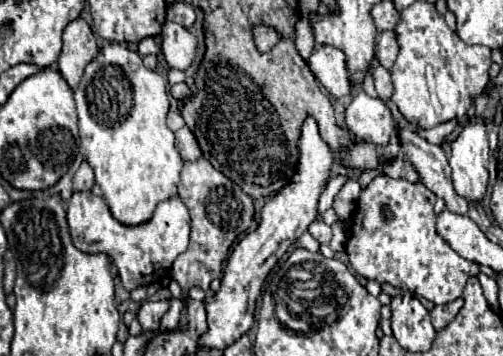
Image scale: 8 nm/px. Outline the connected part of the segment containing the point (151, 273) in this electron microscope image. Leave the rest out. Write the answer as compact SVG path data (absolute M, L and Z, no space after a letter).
M74 192L66 212L74 246L86 254L104 252L116 264L126 290L160 282L170 272L172 262L188 248L190 214L178 196L160 202L152 220L140 226L124 226L114 220L104 198L92 192Z

